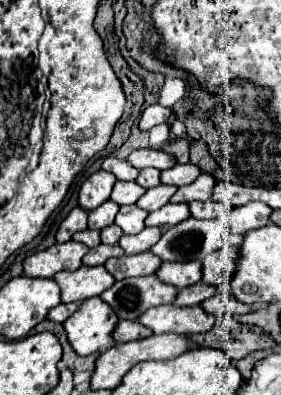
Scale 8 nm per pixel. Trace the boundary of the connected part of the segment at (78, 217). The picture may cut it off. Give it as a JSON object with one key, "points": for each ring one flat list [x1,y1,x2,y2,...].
{"points":[[80,206,72,208,70,214,60,222,58,232,56,232,56,242,68,242,72,238,74,232,86,230,86,210,82,210]]}

